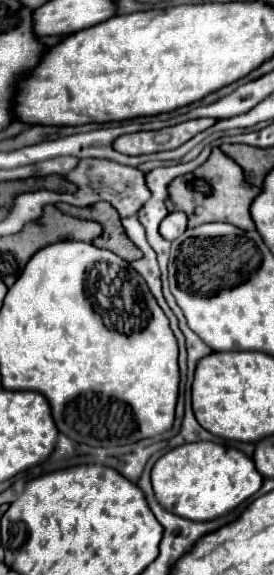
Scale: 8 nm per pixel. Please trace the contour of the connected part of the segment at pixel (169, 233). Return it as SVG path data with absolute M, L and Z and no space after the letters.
M177 211L177 213L169 213L169 215L163 219L163 223L161 223L161 227L159 227L159 233L161 233L167 241L175 241L175 237L183 235L185 229L187 229L187 215Z

